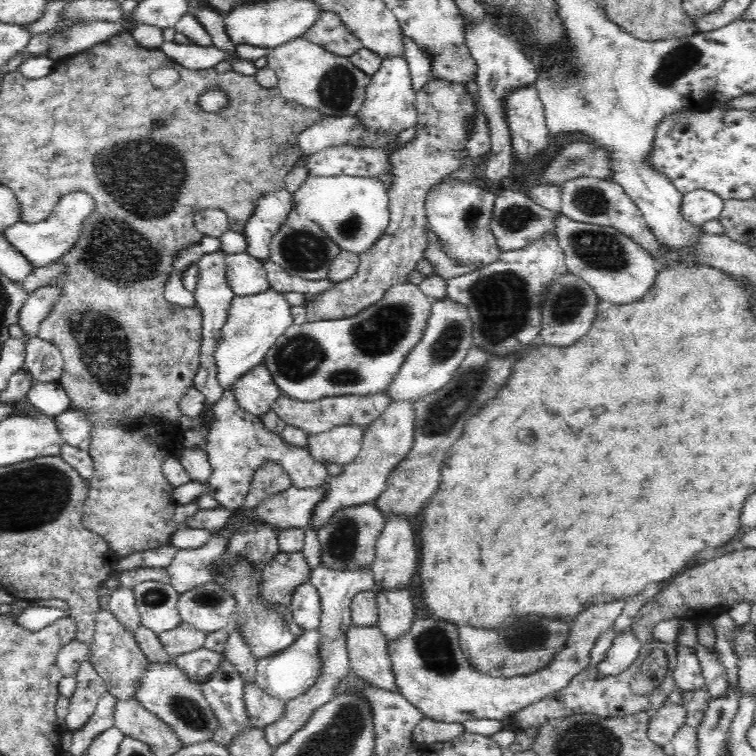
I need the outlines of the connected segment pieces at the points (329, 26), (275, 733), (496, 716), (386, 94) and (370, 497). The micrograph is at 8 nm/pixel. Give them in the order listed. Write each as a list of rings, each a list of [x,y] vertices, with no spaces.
[[[322,11],[315,23],[299,38],[319,44],[328,52],[348,59],[363,47],[362,43],[333,12]]]
[[[321,563],[315,569],[311,569],[309,581],[318,591],[321,600],[321,621],[317,628],[317,653],[321,667],[319,668],[318,680],[314,681],[314,686],[301,696],[287,701],[284,716],[264,728],[266,739],[273,750],[290,740],[291,736],[306,724],[308,718],[326,702],[330,702],[330,699],[334,698],[340,691],[344,682],[352,676],[350,655],[348,654],[348,636],[350,626],[353,624],[351,602],[358,592],[372,590],[374,584],[371,568],[366,568],[366,571],[342,572],[330,570]]]
[[[620,597],[579,612],[570,621],[570,634],[564,648],[557,652],[550,664],[526,673],[526,676],[490,676],[489,673],[478,671],[462,650],[456,623],[438,616],[420,618],[414,621],[410,632],[389,642],[388,653],[399,693],[414,704],[425,718],[436,721],[462,723],[473,719],[502,720],[569,686],[570,681],[589,666],[589,654],[596,639],[613,626],[629,601],[629,597]]]
[[[394,56],[394,58],[382,60],[378,72],[371,78],[364,102],[355,117],[363,129],[368,132],[373,132],[375,135],[398,135],[404,139],[412,132],[417,121],[415,96],[416,92],[412,88],[406,58]]]
[[[391,402],[381,418],[363,430],[363,447],[360,454],[353,463],[344,466],[339,476],[331,478],[322,500],[314,507],[306,527],[318,532],[334,518],[338,510],[374,502],[387,487],[388,474],[407,455],[413,440],[413,404]]]

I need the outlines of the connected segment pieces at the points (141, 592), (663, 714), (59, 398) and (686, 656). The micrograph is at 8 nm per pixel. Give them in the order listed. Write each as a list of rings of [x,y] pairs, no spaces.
[[[147,580],[134,587],[141,623],[160,634],[178,628],[183,621],[177,609],[178,591],[172,583]]]
[[[666,704],[653,712],[648,736],[655,744],[665,746],[674,738],[678,729],[687,721],[687,709],[680,704]]]
[[[35,381],[27,400],[42,413],[58,415],[65,410],[70,410],[72,398],[58,381],[43,383]]]
[[[678,643],[676,670],[673,670],[679,691],[693,692],[707,689],[700,659],[692,647]]]

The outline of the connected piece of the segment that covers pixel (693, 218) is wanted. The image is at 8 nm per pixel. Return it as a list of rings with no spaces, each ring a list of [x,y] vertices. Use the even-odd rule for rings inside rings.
[[[696,189],[683,194],[679,215],[691,227],[701,228],[706,222],[719,219],[723,204],[715,192]]]

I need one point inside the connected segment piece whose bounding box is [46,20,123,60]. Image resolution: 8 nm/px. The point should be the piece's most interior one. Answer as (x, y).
(82, 36)

